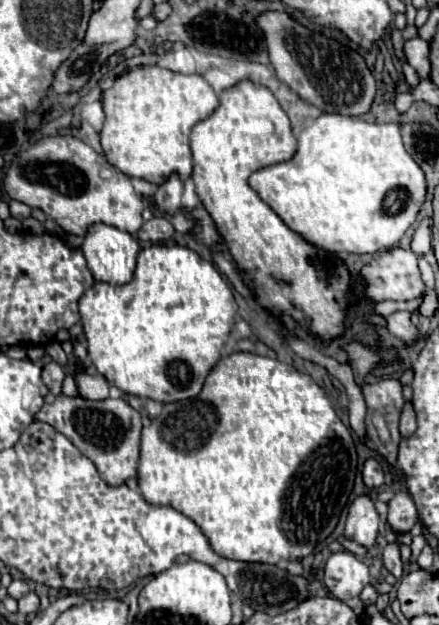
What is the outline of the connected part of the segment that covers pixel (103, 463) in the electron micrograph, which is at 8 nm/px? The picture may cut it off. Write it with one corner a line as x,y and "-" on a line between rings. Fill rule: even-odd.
58,395
52,405
44,403
44,407
38,411
34,419
52,425
64,437
68,437
96,465
106,485
118,487
124,485
130,477
138,475
142,421
140,413
122,399
88,401
82,397

